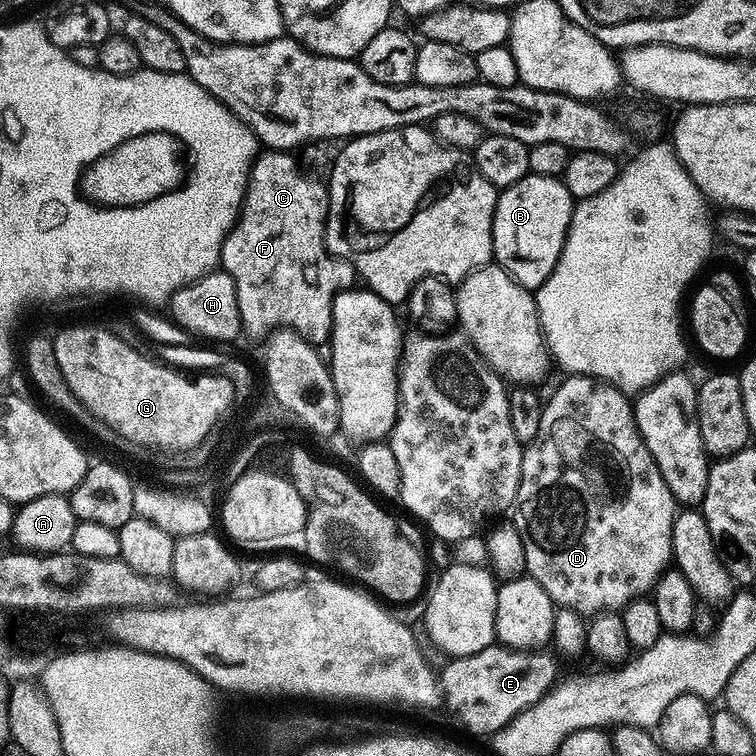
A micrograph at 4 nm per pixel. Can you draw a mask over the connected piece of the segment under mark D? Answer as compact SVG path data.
M569 375L556 388L552 397L547 397L541 410L537 436L525 447L522 458L522 474L516 495L514 513L520 521L518 527L524 543L524 566L542 586L552 599L552 603L561 608L573 608L581 614L593 614L604 609L623 609L626 604L636 597L651 593L656 587L656 579L673 563L672 531L674 518L678 511L678 501L672 497L670 486L662 478L646 442L636 425L634 404L625 393L606 380L594 376Z

